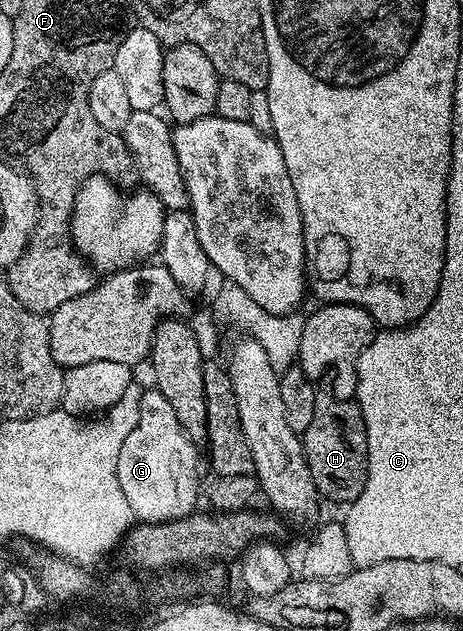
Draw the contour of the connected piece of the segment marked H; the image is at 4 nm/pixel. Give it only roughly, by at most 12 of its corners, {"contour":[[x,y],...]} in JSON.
{"contour":[[317,392],[303,436],[322,500],[367,485],[367,429],[356,402]]}

